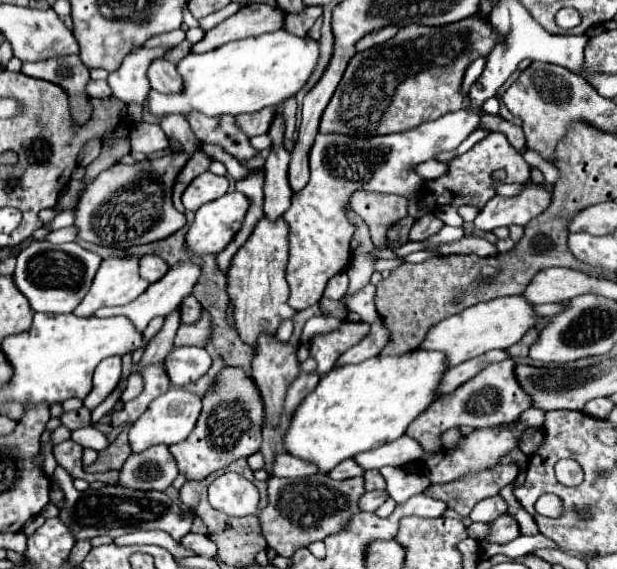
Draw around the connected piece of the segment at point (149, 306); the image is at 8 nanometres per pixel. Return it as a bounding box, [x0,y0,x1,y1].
[95,260,201,332]

